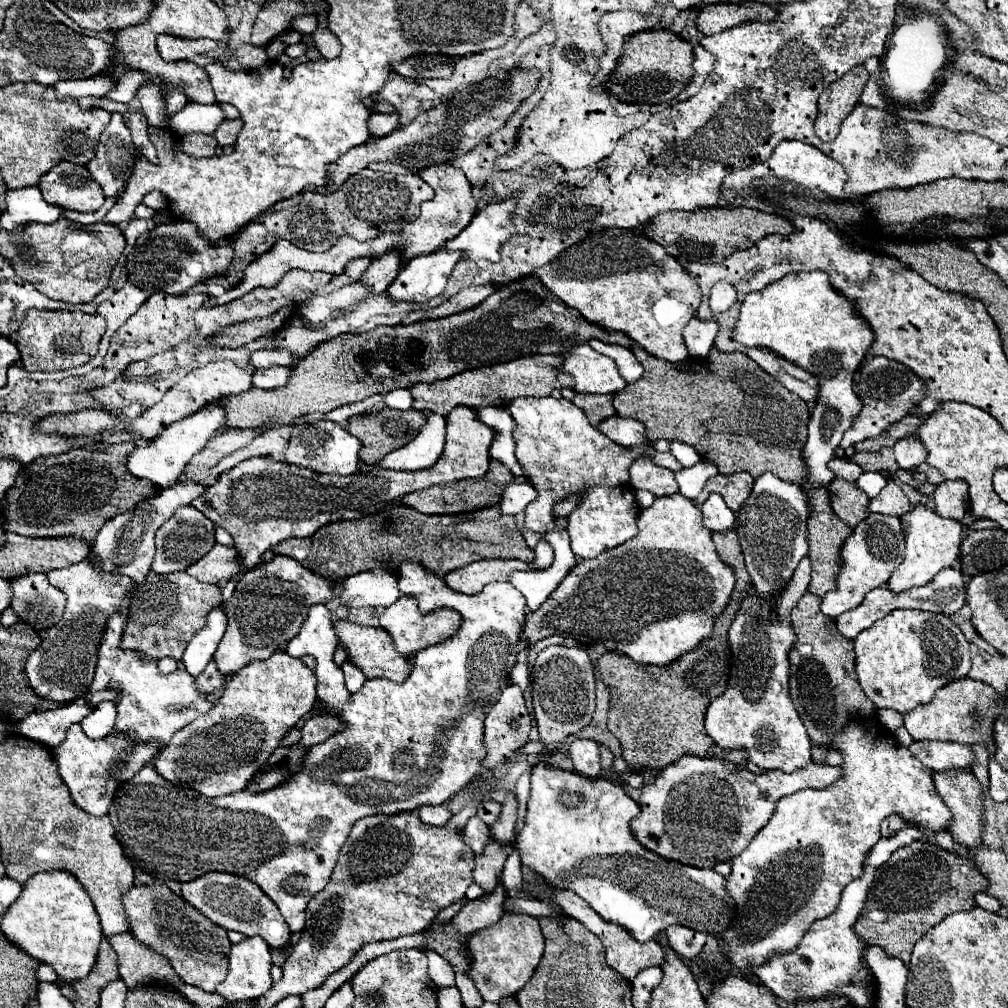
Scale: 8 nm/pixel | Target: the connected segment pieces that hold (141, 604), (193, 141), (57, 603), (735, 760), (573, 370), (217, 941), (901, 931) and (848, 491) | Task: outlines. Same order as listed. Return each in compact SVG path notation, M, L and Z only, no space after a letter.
M150 572L142 584L132 590L128 624L122 636L122 648L132 648L154 658L172 656L180 662L186 644L206 624L208 612L220 602L220 586L204 584L186 572L156 574Z
M186 134L182 136L182 146L184 146L184 152L194 158L214 156L218 148L218 144L214 142L214 136L206 136L206 134Z
M26 574L12 580L10 584L10 606L20 622L34 630L46 630L60 622L66 606L66 596L48 582L46 574Z
M716 744L712 746L712 756L724 762L732 762L736 768L746 768L746 760L748 760L748 754L744 754L744 750L722 750Z
M574 344L568 354L564 354L562 370L576 378L576 392L616 394L626 386L614 360L598 354L588 344Z
M146 884L132 886L124 896L122 904L128 916L130 932L142 944L148 944L152 950L160 952L168 958L174 972L192 986L198 986L206 992L214 992L216 984L220 984L228 974L228 952L232 942L228 940L228 932L212 920L206 920L202 912L196 912L192 904L178 894L174 894L164 884Z
M912 842L896 850L892 858L876 870L854 932L866 946L878 946L890 958L900 958L908 964L916 940L948 914L972 910L976 906L974 894L984 892L986 884L986 878L968 858L950 854L932 842Z
M832 480L828 486L830 492L830 504L836 516L850 528L854 528L858 522L862 522L868 512L868 496L856 488L856 484L844 482L844 480Z

